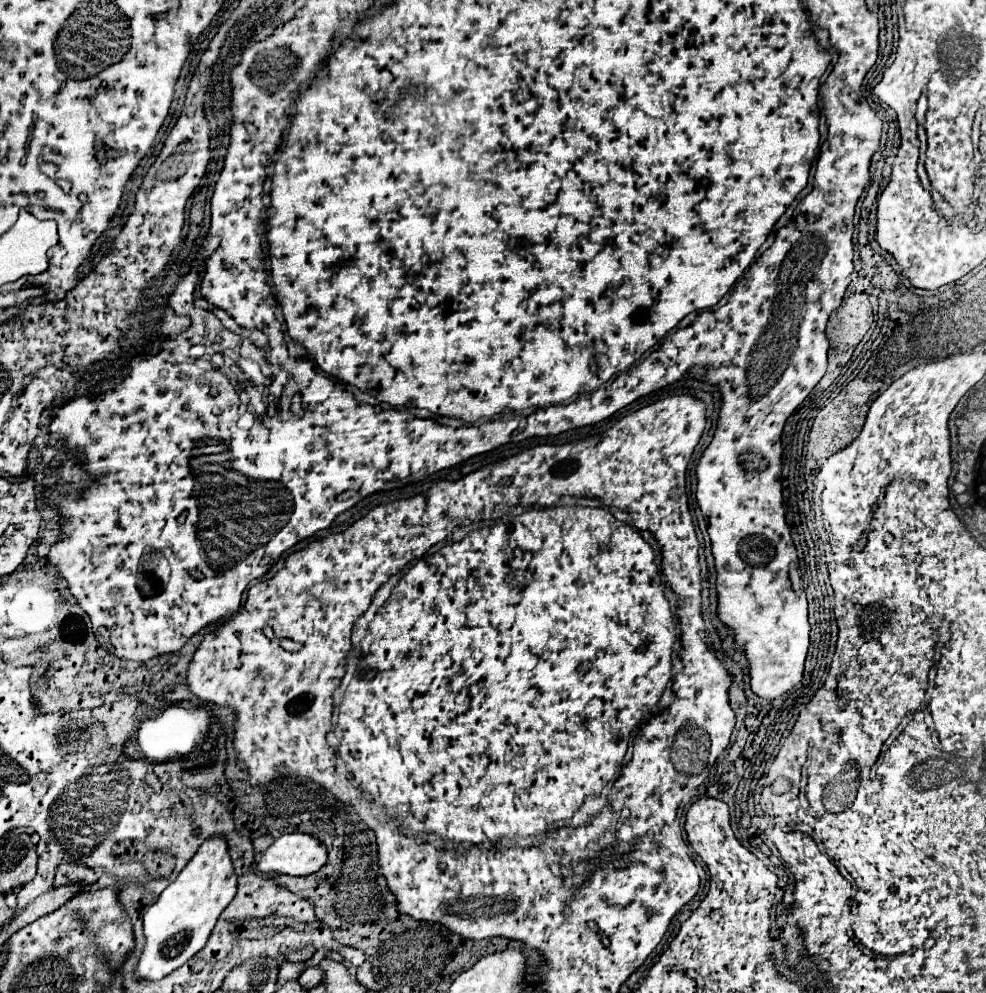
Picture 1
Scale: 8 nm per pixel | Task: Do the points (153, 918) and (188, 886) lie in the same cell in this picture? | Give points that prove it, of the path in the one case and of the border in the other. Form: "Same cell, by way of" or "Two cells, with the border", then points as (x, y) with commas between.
Same cell, by way of (173, 904)

